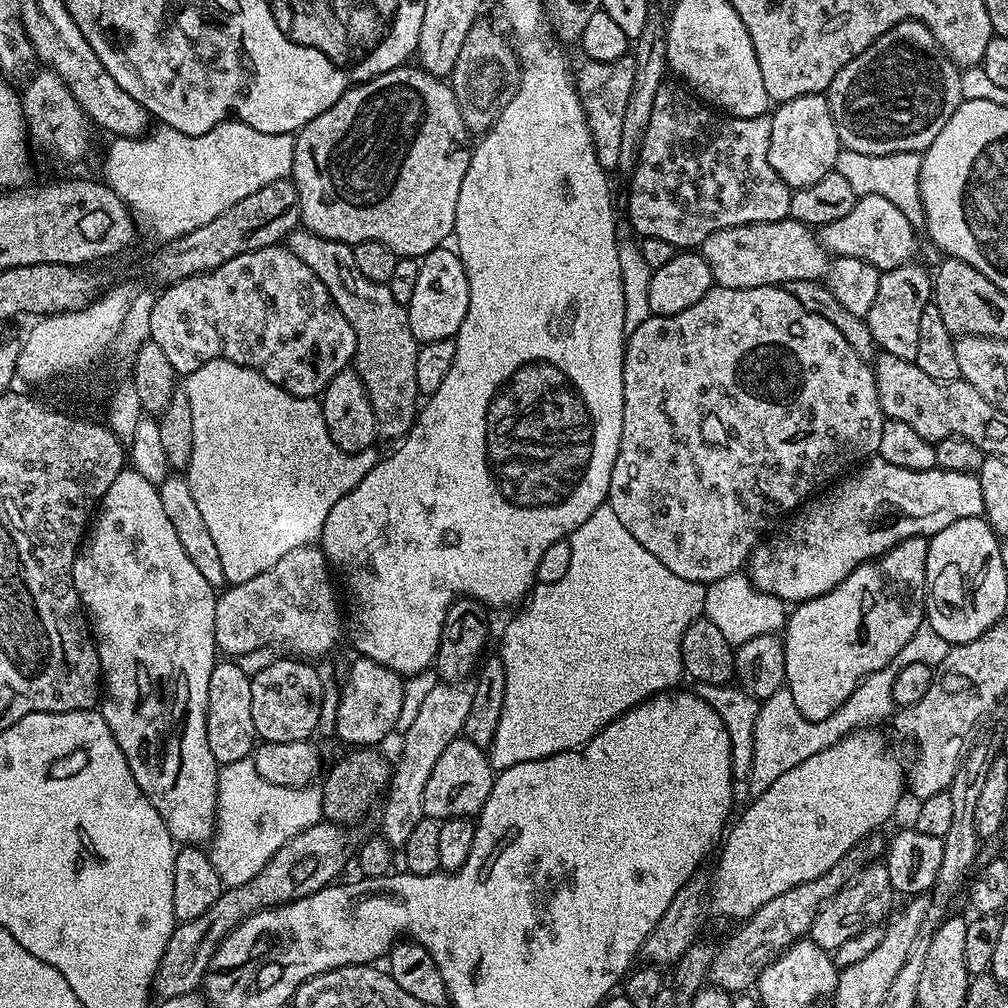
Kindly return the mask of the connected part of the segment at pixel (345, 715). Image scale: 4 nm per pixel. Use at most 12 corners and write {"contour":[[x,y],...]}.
{"contour":[[356,658],[336,704],[348,746],[380,746],[405,677]]}

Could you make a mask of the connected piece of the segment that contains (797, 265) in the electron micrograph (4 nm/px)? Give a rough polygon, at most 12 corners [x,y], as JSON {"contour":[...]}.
{"contour":[[791,218],[714,230],[722,288],[824,280],[819,235]]}

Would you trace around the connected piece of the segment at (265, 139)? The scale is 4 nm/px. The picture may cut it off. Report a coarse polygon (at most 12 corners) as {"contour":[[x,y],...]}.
{"contour":[[230,119],[118,136],[103,179],[169,242],[289,179],[296,138]]}

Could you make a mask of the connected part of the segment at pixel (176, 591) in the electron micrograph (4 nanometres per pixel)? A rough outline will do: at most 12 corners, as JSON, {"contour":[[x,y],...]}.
{"contour":[[121,474],[72,581],[102,715],[177,845],[216,831],[214,585]]}

